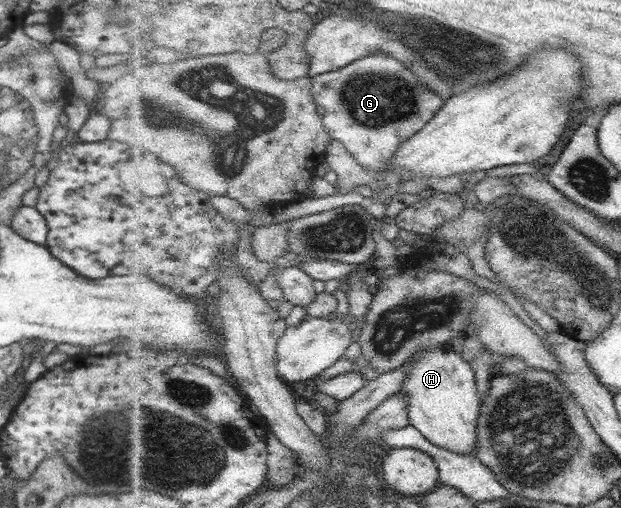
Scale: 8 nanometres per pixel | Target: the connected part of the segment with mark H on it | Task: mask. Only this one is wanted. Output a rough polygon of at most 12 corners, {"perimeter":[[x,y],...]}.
{"perimeter":[[449,345],[424,351],[402,391],[433,443],[476,453],[484,397]]}

